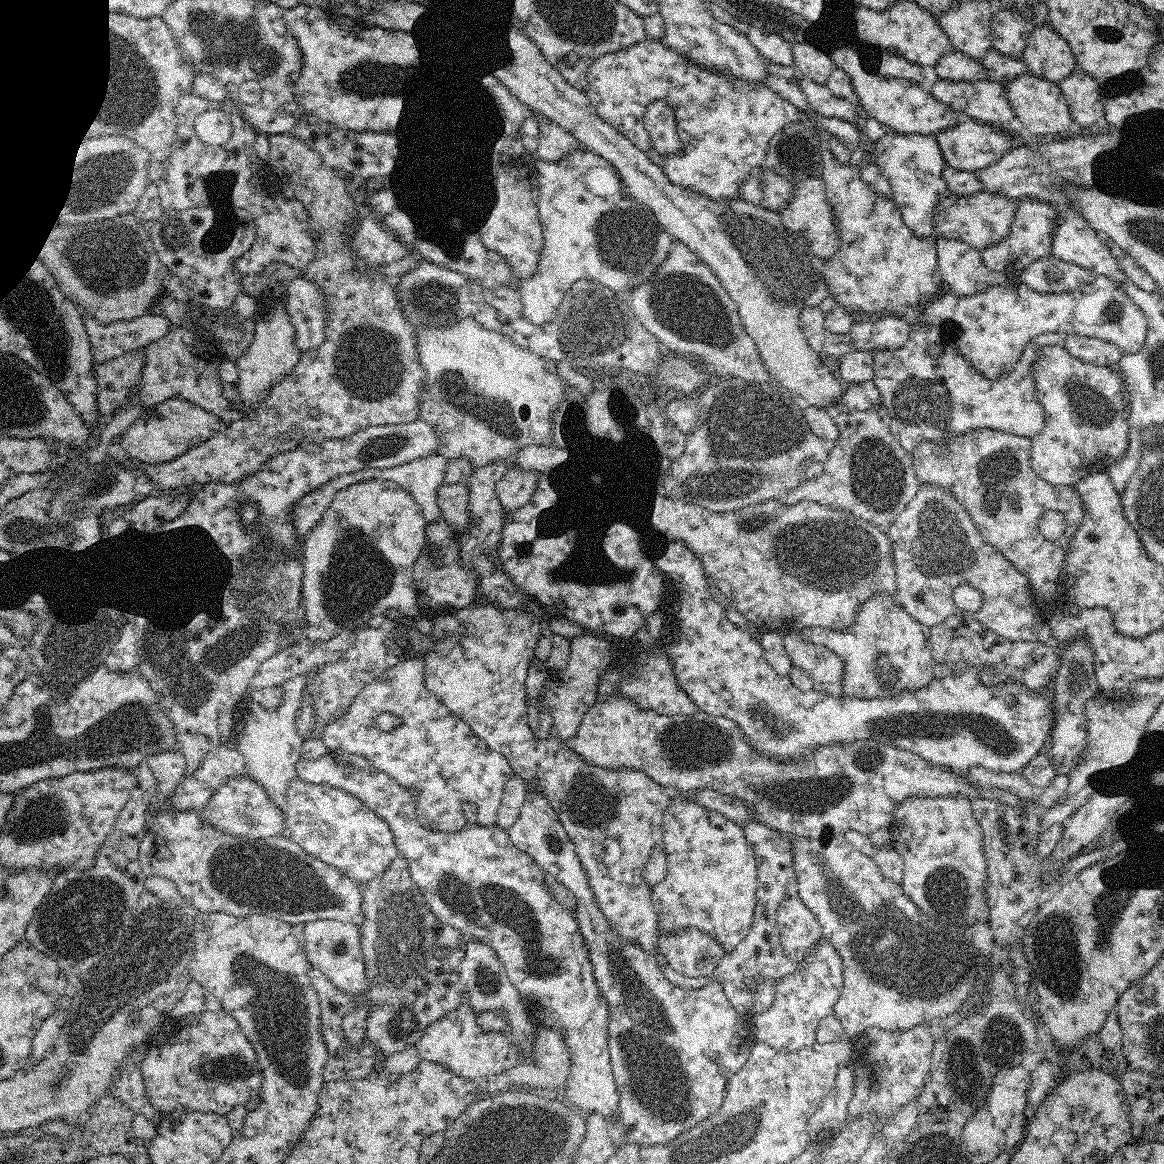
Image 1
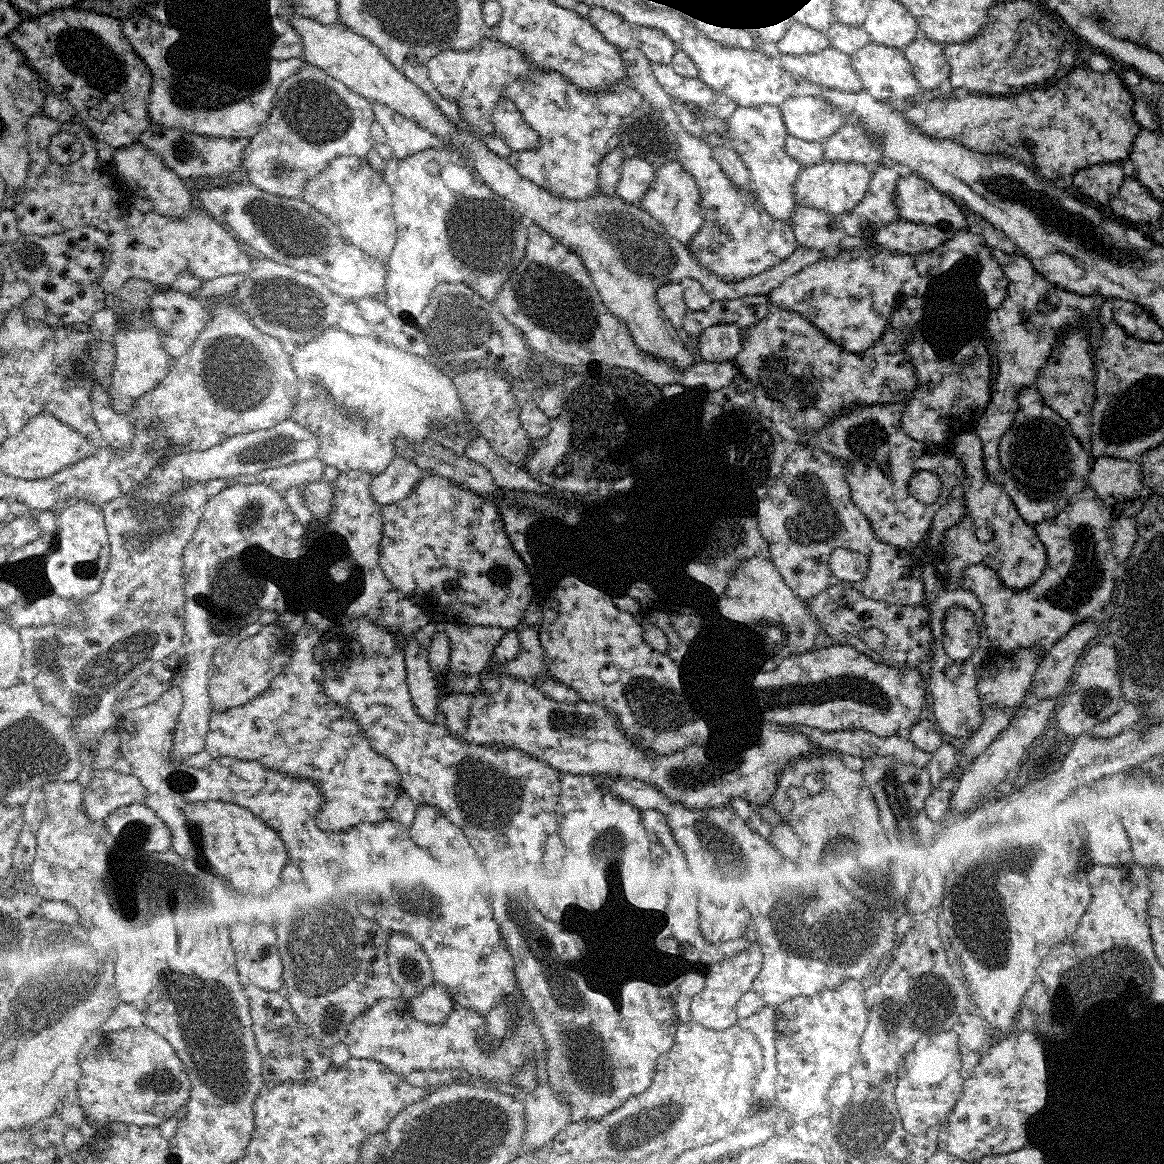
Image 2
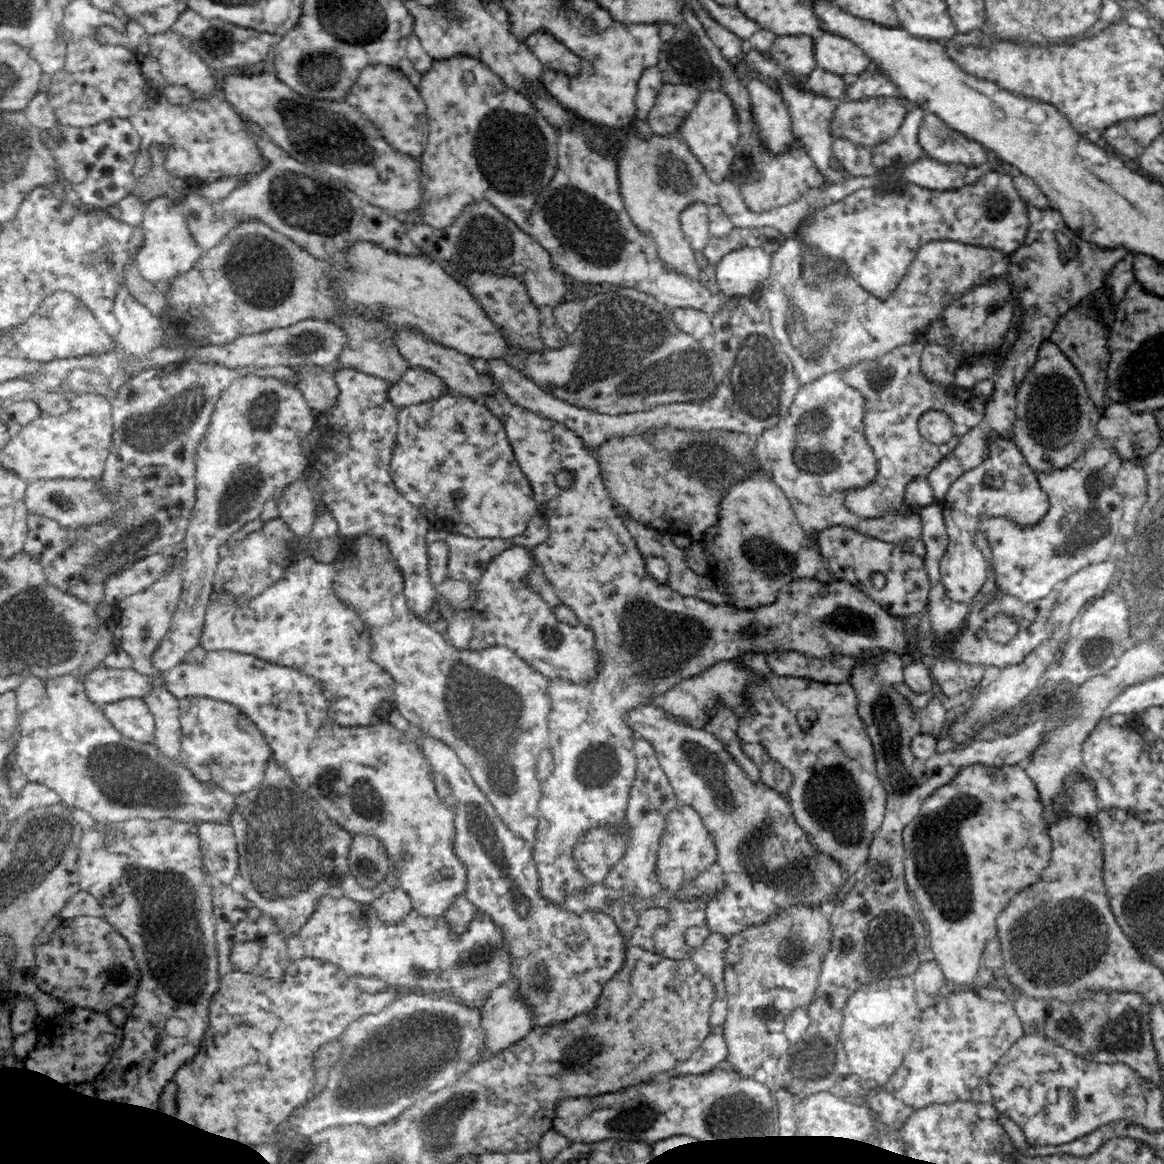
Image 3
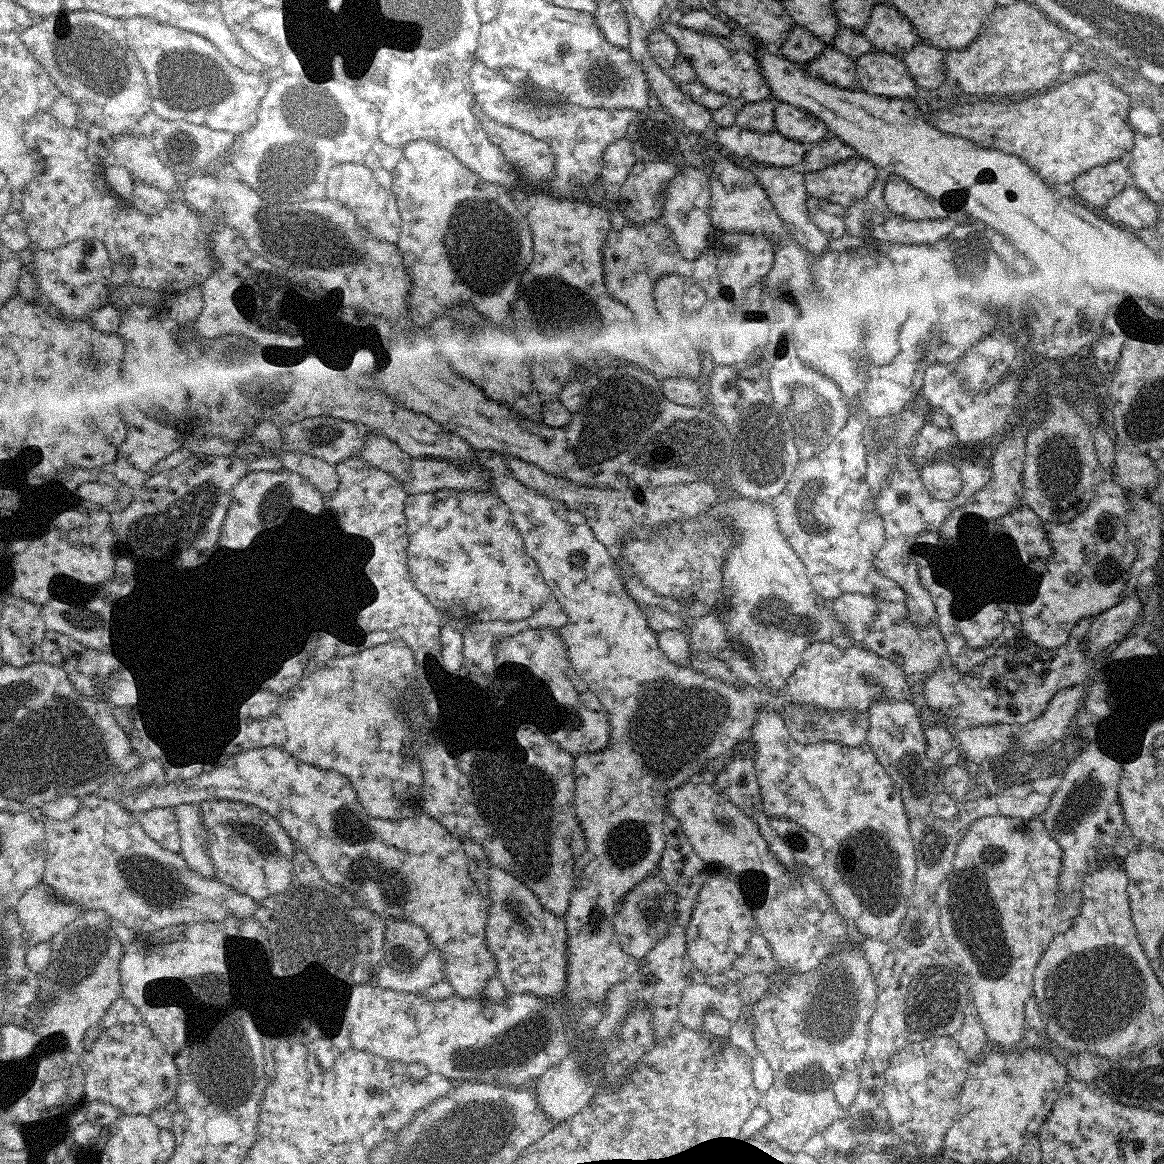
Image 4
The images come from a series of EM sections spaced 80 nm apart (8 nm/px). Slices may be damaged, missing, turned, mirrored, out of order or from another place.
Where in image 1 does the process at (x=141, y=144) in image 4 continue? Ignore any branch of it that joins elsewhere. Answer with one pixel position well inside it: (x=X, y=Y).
(x=367, y=374)

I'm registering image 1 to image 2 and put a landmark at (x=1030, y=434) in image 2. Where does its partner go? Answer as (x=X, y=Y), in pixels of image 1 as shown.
(x=1161, y=478)

